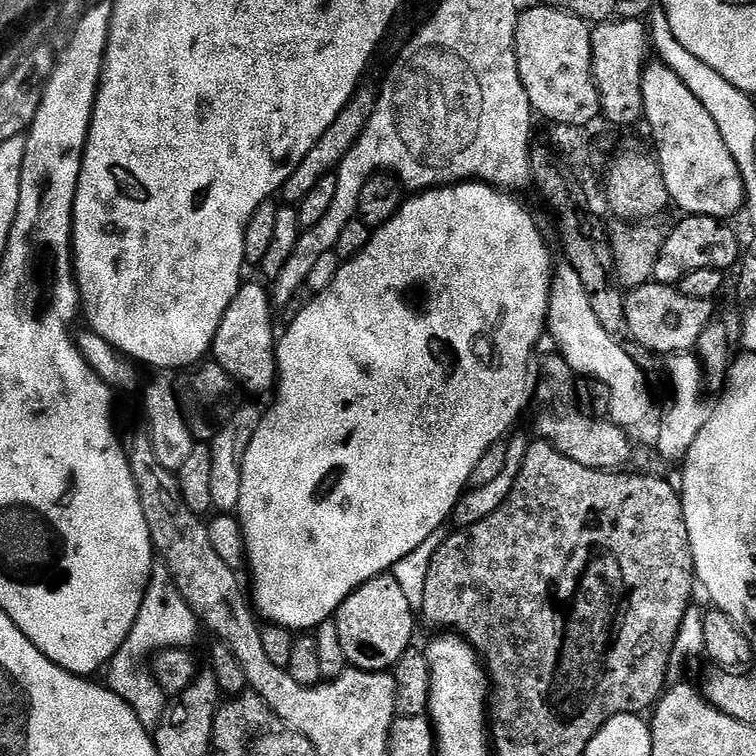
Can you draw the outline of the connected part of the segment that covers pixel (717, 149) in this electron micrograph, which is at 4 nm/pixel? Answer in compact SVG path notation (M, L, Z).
M663 62L649 63L640 80L640 93L644 99L643 119L648 120L648 128L652 131L652 140L656 143L654 155L660 162L662 178L666 178L666 190L672 196L672 204L681 208L681 213L689 216L712 216L715 220L727 221L728 216L736 216L745 211L744 183L742 174L730 154L726 150L726 142L722 142L722 134L718 134L718 125L710 118L706 106L690 94L688 87Z

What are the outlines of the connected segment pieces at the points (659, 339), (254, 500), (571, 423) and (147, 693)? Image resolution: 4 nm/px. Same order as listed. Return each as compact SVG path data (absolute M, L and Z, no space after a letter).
M643 284L627 293L626 322L628 336L637 344L649 348L661 356L677 356L691 353L697 347L699 336L706 325L705 301L691 300L671 284Z
M465 182L454 184L446 188L429 188L419 194L412 194L400 205L399 210L381 228L375 229L372 240L359 255L353 260L341 263L338 274L334 282L324 292L315 293L308 308L304 308L296 316L296 321L289 326L288 341L277 343L276 346L276 366L278 369L278 387L275 389L274 397L276 401L272 404L269 412L263 413L258 430L250 442L250 446L244 455L242 462L242 494L240 495L240 507L238 509L238 519L244 533L244 550L246 553L247 571L252 571L252 592L250 588L250 600L254 605L255 611L269 624L277 624L283 628L291 628L293 633L300 634L305 630L314 630L322 622L333 619L336 611L350 598L358 586L370 582L370 578L383 576L391 573L392 568L410 550L418 550L434 530L445 527L449 523L452 511L456 509L456 503L464 495L469 487L468 479L470 474L474 474L474 466L478 466L482 454L490 450L490 446L501 443L509 435L508 427L520 416L520 411L528 404L528 399L532 396L532 380L528 377L528 367L532 364L532 351L536 348L536 343L545 338L548 326L548 309L550 307L550 293L552 291L552 280L554 271L554 261L552 262L552 252L548 249L548 244L544 241L544 232L540 229L540 224L536 221L536 216L520 200L515 200L515 195L507 191L494 188L490 184L479 182Z
M565 362L557 363L548 372L548 392L556 397L549 408L537 410L535 435L553 444L562 454L566 454L570 462L578 462L578 466L596 468L599 472L623 469L623 464L632 456L632 444L628 441L629 433L612 424L607 418L590 416L583 411L574 388L572 392L574 373L571 366Z
M162 562L153 563L152 573L142 598L142 606L138 610L138 618L134 618L134 626L126 638L126 642L112 656L106 665L108 672L107 687L111 688L126 706L138 716L138 722L149 730L155 730L164 713L166 693L158 686L151 671L146 667L151 657L167 648L187 649L188 644L196 640L196 635L202 632L202 625L190 610L186 598L178 590L174 578L168 573L168 568Z

